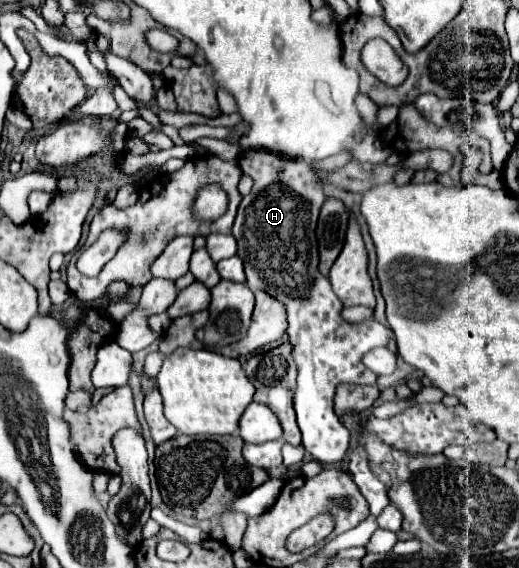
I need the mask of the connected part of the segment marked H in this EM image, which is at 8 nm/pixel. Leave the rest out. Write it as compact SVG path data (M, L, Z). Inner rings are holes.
M244 149L238 157L238 165L246 175L254 179L252 191L242 199L238 207L238 215L234 221L234 239L238 241L238 257L244 261L246 285L256 291L262 289L276 299L286 303L288 311L288 337L294 347L294 359L298 363L298 385L294 395L294 409L298 427L302 431L302 445L306 451L320 461L322 465L340 463L350 445L350 433L342 427L340 417L334 413L334 391L338 383L358 383L358 385L376 385L376 373L362 365L362 355L374 347L386 347L388 339L394 337L390 329L380 325L376 319L366 319L362 323L348 323L340 317L342 303L334 295L330 281L318 269L318 243L314 237L316 221L320 207L326 201L322 191L322 181L318 173L300 159L290 159L278 153L270 153L264 149Z

